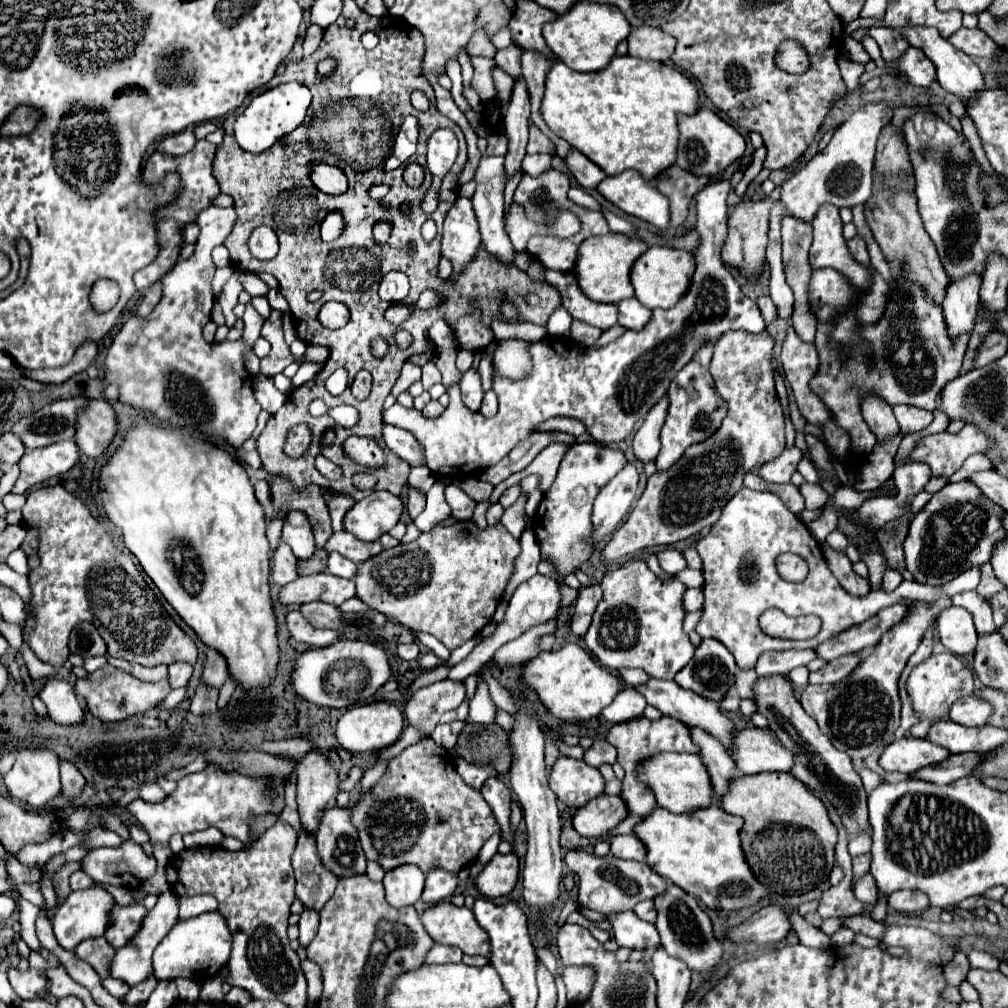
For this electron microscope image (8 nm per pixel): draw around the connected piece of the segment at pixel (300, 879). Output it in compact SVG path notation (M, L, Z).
M303 832L293 854L293 868L297 880L295 898L301 900L305 908L313 908L317 912L329 902L337 886L337 878L321 866L323 864L315 854L315 838L309 838Z

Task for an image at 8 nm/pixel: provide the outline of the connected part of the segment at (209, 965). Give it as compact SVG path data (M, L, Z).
M205 912L201 916L179 920L173 930L161 940L161 944L153 952L153 968L155 976L175 980L175 978L191 978L195 982L207 982L217 976L221 968L227 966L231 956L231 932L219 912Z

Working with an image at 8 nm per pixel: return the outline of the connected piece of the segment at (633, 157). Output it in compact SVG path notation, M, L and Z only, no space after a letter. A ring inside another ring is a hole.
M615 56L607 64L607 68L589 74L575 72L559 60L547 74L545 94L539 112L545 124L559 138L567 140L575 150L593 160L607 176L635 168L645 180L653 180L663 168L675 164L679 138L677 114L693 114L697 108L697 88L677 66L657 60L641 60L633 56Z

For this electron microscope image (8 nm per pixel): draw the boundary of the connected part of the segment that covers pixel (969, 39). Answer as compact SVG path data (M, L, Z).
M959 28L949 42L959 48L961 52L969 54L969 56L979 56L979 58L991 58L997 52L997 44L979 28L969 30L969 28Z

